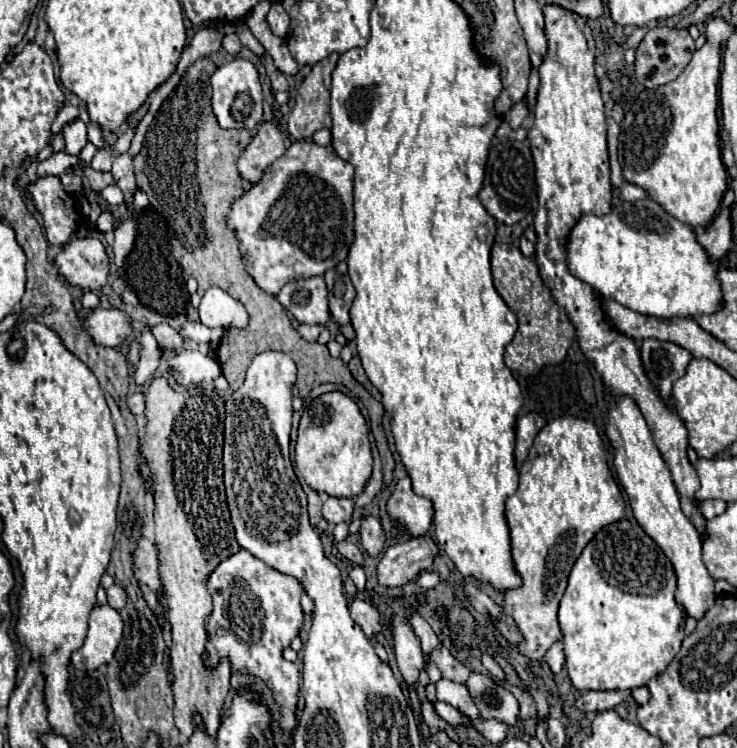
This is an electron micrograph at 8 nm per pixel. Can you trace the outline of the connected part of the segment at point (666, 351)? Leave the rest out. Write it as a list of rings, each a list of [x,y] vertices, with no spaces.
[[[644,339],[640,345],[640,357],[646,377],[650,379],[654,391],[670,407],[672,385],[686,373],[692,355],[676,343]]]

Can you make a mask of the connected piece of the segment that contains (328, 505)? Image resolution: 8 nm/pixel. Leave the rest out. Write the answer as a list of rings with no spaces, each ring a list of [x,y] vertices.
[[[328,497],[324,507],[322,507],[322,515],[324,519],[328,521],[328,525],[336,525],[336,523],[342,523],[342,521],[350,521],[352,517],[352,509],[354,509],[354,503],[352,499],[338,499],[338,497]]]

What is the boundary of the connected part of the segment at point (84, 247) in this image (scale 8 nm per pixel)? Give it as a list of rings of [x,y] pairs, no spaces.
[[[96,237],[70,239],[54,257],[54,267],[68,285],[92,293],[98,293],[108,279],[108,257]]]

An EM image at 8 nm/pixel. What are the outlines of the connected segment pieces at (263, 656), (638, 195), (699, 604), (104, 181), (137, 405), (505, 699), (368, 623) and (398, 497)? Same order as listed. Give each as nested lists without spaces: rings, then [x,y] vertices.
[[[242,549],[210,573],[208,591],[214,609],[210,623],[206,623],[206,633],[210,635],[210,643],[206,643],[206,667],[218,667],[222,659],[228,659],[232,671],[262,679],[280,705],[280,731],[292,731],[296,727],[294,713],[300,691],[300,671],[296,663],[288,663],[282,657],[282,651],[290,647],[290,641],[300,635],[304,625],[304,611],[300,607],[302,585],[298,579],[266,567],[266,563]]]
[[[629,183],[620,188],[619,197],[623,201],[634,202],[648,197],[648,194],[641,187]]]
[[[610,391],[604,393],[604,403],[606,403],[604,431],[614,451],[614,461],[612,461],[614,471],[630,499],[634,519],[672,561],[678,575],[678,593],[676,593],[678,603],[684,605],[690,617],[700,619],[714,605],[716,595],[714,595],[714,579],[710,577],[702,561],[702,543],[698,529],[694,527],[694,523],[690,523],[690,519],[684,515],[680,507],[680,497],[674,487],[670,469],[666,467],[652,439],[652,431],[640,407],[634,403],[632,397],[614,395]]]
[[[90,167],[84,169],[84,177],[88,179],[88,183],[90,183],[90,187],[92,187],[94,191],[102,191],[104,187],[108,187],[108,185],[114,183],[112,173],[100,173],[100,171],[94,171],[94,169],[90,169]]]
[[[134,393],[128,397],[128,409],[132,415],[140,415],[144,411],[144,395],[142,393]]]
[[[470,673],[466,687],[476,701],[482,717],[494,717],[508,725],[518,723],[518,701],[506,687],[480,673]]]
[[[354,599],[354,601],[350,603],[349,609],[354,623],[364,631],[364,635],[366,635],[368,639],[374,639],[374,637],[380,633],[382,625],[380,625],[380,619],[378,619],[378,611],[376,611],[368,601],[364,601],[364,599]]]
[[[402,477],[388,499],[388,513],[392,519],[402,523],[412,537],[426,535],[434,521],[434,505],[426,497],[418,497],[412,491],[410,477]]]

